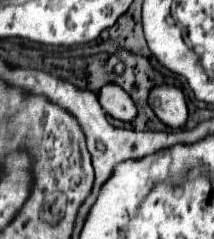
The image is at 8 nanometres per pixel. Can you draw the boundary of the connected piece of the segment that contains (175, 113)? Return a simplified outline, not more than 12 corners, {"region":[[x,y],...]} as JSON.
{"region":[[159,85],[149,105],[165,125],[185,127],[181,89]]}

